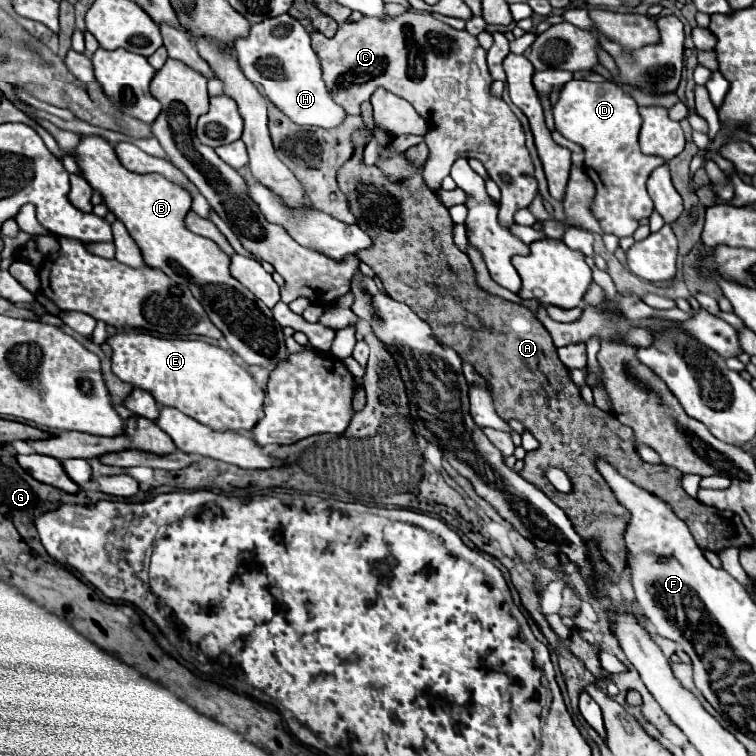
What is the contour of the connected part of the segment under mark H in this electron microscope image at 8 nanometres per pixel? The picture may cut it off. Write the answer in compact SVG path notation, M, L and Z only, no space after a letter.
M282 14L276 18L264 20L260 24L254 24L248 38L236 40L234 50L244 70L244 76L250 82L260 84L264 90L264 96L280 112L284 112L294 124L332 130L344 122L346 112L332 100L322 80L320 60L312 50L310 34L292 16Z

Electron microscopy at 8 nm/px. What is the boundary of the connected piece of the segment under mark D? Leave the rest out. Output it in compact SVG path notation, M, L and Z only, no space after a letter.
M570 80L554 104L556 130L566 134L568 140L584 148L584 168L596 184L596 196L590 204L592 214L606 234L618 238L632 236L640 220L650 218L654 212L652 198L646 192L646 180L654 168L664 164L664 158L646 156L638 146L638 132L642 118L636 100L614 82L586 82Z

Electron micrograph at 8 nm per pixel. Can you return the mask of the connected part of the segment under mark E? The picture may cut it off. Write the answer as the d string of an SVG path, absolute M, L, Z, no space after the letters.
M132 330L110 336L108 344L114 350L114 374L122 382L150 392L160 406L176 408L218 432L248 432L264 414L264 390L220 346L202 340L162 340L150 334L134 334Z

